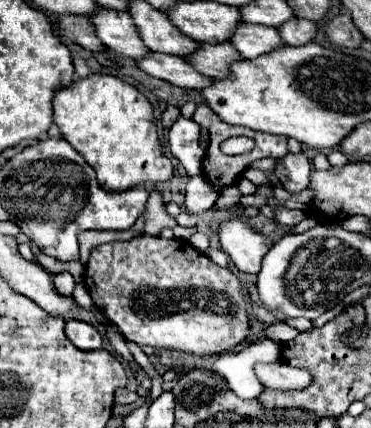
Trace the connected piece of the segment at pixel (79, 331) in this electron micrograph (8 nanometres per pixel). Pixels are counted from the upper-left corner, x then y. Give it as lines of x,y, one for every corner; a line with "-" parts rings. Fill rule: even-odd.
76,319
66,321
66,337
82,351
102,347
102,337
96,331
96,327
92,327
90,323
84,323
84,321
76,321

